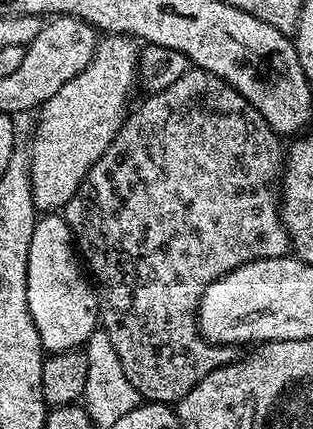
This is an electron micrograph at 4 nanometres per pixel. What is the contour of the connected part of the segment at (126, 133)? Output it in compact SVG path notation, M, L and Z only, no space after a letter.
M190 67L186 73L179 75L179 79L175 79L175 83L171 83L171 87L144 99L146 101L137 110L134 108L126 116L120 131L107 147L107 151L103 151L95 167L87 171L83 183L79 183L79 191L75 191L75 195L71 195L65 205L63 216L73 233L76 248L95 282L99 325L107 331L107 335L111 335L111 343L119 355L119 363L123 363L123 375L127 375L131 387L135 387L135 391L139 391L139 395L146 402L172 406L181 401L183 395L187 395L187 391L191 391L191 387L199 383L199 379L207 379L211 371L230 365L235 360L234 346L212 345L197 328L197 308L205 288L215 279L246 265L248 261L283 257L290 252L289 232L281 222L279 200L279 182L285 167L287 149L283 144L282 134L276 133L267 123L267 119L263 119L263 115L259 115L259 111L255 111L255 107L251 107L251 103L247 103L247 99L243 99L239 91L235 91L235 87L231 87L222 77L216 77L202 69Z

